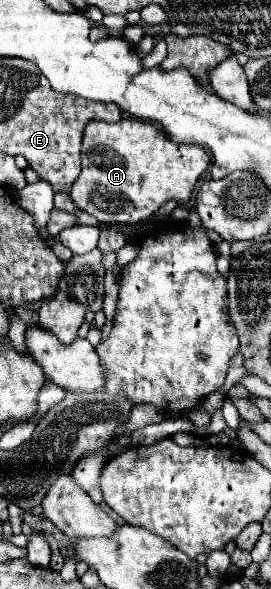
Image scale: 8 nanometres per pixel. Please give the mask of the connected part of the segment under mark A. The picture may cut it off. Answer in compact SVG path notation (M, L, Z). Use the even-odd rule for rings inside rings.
M120 119L116 123L90 121L84 127L80 159L82 159L82 173L74 181L70 197L78 209L86 211L88 215L96 217L102 223L112 223L112 225L140 223L148 219L152 213L156 213L170 199L176 199L182 205L188 203L198 177L210 165L210 155L204 147L174 143L166 139L166 135L156 125L138 119Z

